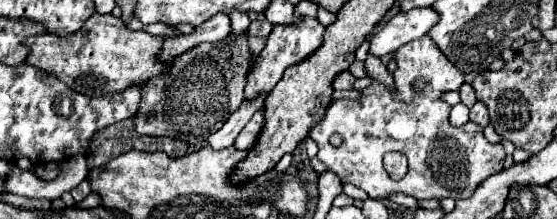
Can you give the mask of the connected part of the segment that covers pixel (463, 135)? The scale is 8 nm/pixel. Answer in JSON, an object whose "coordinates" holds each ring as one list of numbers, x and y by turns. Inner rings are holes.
{"coordinates":[[424,35,422,39,414,39,406,45,402,45,396,51,396,77,394,77,394,87,386,87,384,83,372,81,366,89,362,89,360,99,338,99,338,101,330,101,330,105,326,107,324,117,314,123,308,131,308,137,316,141,318,145,318,159,338,175,338,179,342,183,352,183,360,189,364,189,368,193,370,199,384,199,390,193,404,193,416,199,444,199,444,197,452,197,452,199,466,199,474,193,474,189,490,175,502,171,506,153,502,145,494,145,490,141,486,141,482,127,452,127,448,121,450,115,450,105,442,99,442,95,446,91,458,91,460,85,464,83,464,73,458,71,458,67,454,67,446,55,434,45,434,41,430,41,428,35],[332,133,340,133,342,135,342,145,340,147,332,147,330,145,330,135],[388,151,400,151,404,155,408,155,408,173,404,179,394,181,388,177,384,165,382,165,382,157]]}

